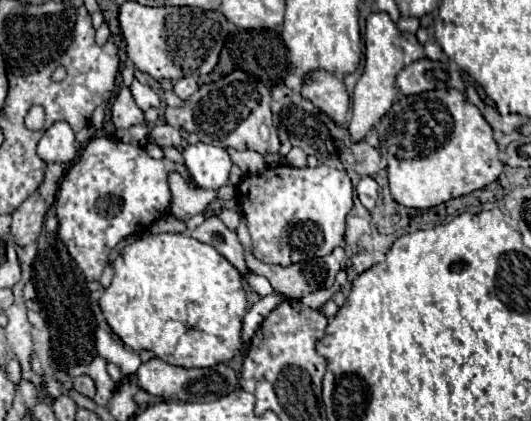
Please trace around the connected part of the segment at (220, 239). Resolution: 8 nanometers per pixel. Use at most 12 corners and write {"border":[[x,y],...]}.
{"border":[[218,216],[192,238],[214,246],[240,274],[248,272],[242,244]]}

